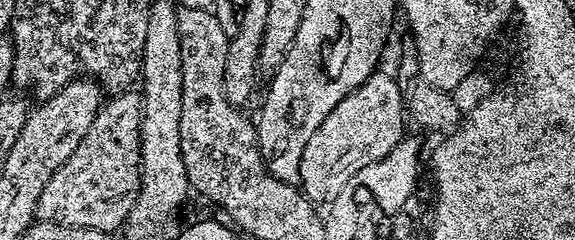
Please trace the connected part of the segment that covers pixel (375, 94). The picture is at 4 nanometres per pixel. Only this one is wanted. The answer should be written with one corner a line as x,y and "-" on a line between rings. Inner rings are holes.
383,71
371,73
337,102
330,115
322,119
316,133
310,135
306,151
302,151
298,178
304,196
313,203
335,201
338,191
350,183
355,173
385,157
404,139
404,121
406,123
405,101
400,81
392,75
387,77

